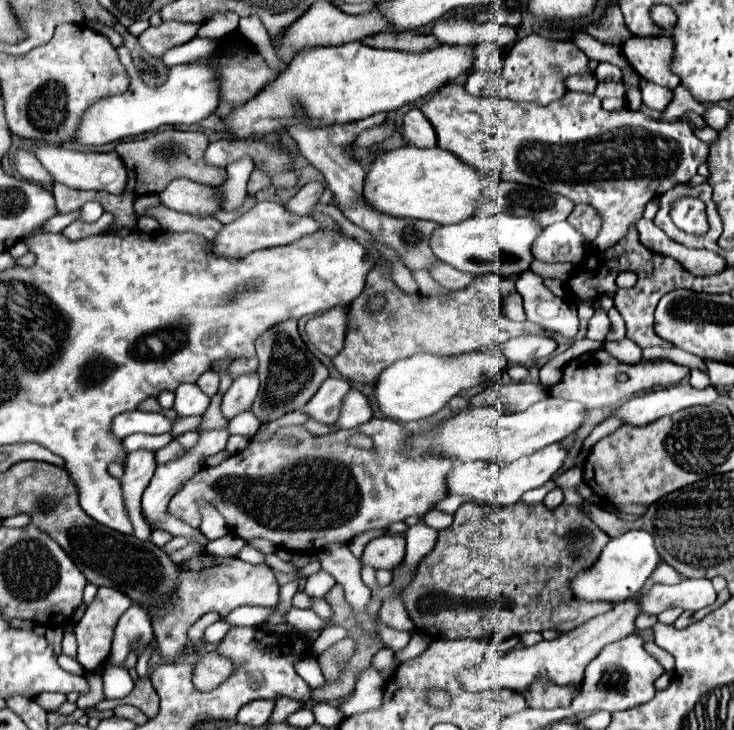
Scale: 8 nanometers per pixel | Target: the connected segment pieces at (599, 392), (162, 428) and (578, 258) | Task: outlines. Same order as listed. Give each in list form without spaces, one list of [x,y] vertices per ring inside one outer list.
[[[596,350],[574,358],[562,374],[562,380],[550,388],[552,398],[576,400],[586,408],[614,408],[626,396],[632,396],[642,390],[650,390],[652,386],[674,386],[688,378],[692,368],[674,364],[670,360],[640,360],[636,364],[626,364],[610,356],[606,350]]]
[[[134,410],[134,412],[118,414],[112,420],[112,434],[118,440],[124,440],[126,436],[138,434],[138,432],[142,432],[142,434],[164,434],[164,432],[170,432],[170,428],[172,428],[172,420],[158,414],[158,412]]]
[[[556,222],[542,230],[542,234],[532,244],[532,254],[542,262],[582,262],[586,250],[582,246],[582,236],[568,224]]]

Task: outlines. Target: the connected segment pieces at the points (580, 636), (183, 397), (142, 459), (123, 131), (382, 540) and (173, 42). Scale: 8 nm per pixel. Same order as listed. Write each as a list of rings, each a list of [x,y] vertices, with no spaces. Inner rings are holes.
[[[626,600],[624,604],[616,604],[612,610],[606,614],[600,614],[586,624],[562,634],[560,638],[546,642],[542,640],[540,644],[528,646],[528,648],[514,648],[506,652],[502,658],[498,658],[498,678],[494,678],[492,688],[510,688],[516,692],[528,690],[530,682],[538,676],[546,676],[556,684],[580,684],[584,680],[584,668],[588,662],[592,662],[598,652],[616,640],[622,640],[630,636],[634,628],[634,618],[638,616],[638,606],[634,600]]]
[[[180,384],[176,390],[174,408],[178,416],[202,416],[210,404],[210,398],[196,384]]]
[[[136,450],[136,452],[130,452],[124,460],[124,476],[120,478],[122,496],[124,496],[126,512],[134,526],[134,536],[138,540],[150,540],[148,524],[144,522],[142,512],[140,512],[140,498],[142,498],[148,482],[152,480],[154,470],[156,470],[154,452]]]
[[[120,46],[118,54],[120,54],[120,62],[130,74],[128,90],[118,96],[106,96],[106,98],[96,100],[96,104],[92,104],[84,112],[70,142],[82,144],[82,146],[102,146],[102,144],[118,142],[130,136],[152,132],[166,124],[192,126],[204,120],[206,116],[214,114],[218,106],[218,82],[216,82],[216,70],[212,66],[206,66],[206,64],[174,66],[170,70],[170,78],[166,80],[166,84],[158,88],[150,88],[144,84],[144,80],[140,80],[140,72],[136,72],[128,48]]]
[[[384,534],[380,538],[374,538],[366,544],[360,562],[364,566],[372,566],[374,570],[380,570],[380,568],[394,570],[404,560],[404,544],[406,544],[404,536]]]
[[[168,20],[168,22],[162,22],[160,26],[148,26],[138,36],[138,42],[148,54],[162,56],[164,50],[192,40],[196,36],[196,30],[198,30],[198,24],[184,24],[178,20]]]

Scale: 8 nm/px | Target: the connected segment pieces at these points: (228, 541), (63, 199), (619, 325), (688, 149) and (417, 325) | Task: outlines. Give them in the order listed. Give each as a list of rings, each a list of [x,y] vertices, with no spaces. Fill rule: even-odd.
[[[229,533],[220,539],[210,541],[208,548],[206,546],[206,552],[218,557],[236,557],[245,545],[245,542],[239,541],[239,538]]]
[[[172,128],[156,132],[156,134],[152,134],[144,140],[132,140],[132,146],[116,146],[116,152],[124,160],[124,164],[134,164],[134,172],[130,172],[128,186],[126,186],[124,194],[112,196],[112,194],[84,192],[84,190],[72,190],[72,188],[62,186],[62,184],[54,184],[54,198],[56,198],[58,212],[62,212],[62,214],[72,212],[72,210],[82,208],[84,202],[96,200],[96,202],[102,204],[102,208],[106,212],[112,212],[116,216],[110,230],[120,234],[120,236],[126,236],[128,232],[132,232],[132,228],[136,228],[136,216],[134,216],[132,204],[138,196],[158,194],[174,178],[190,178],[198,184],[208,184],[208,186],[220,186],[226,180],[226,170],[224,168],[208,166],[204,162],[206,146],[208,146],[208,138],[204,134],[200,134],[200,132],[180,132],[180,130],[172,130]]]
[[[610,308],[608,310],[608,318],[610,318],[610,332],[606,334],[606,340],[612,342],[612,340],[622,340],[624,338],[624,320],[620,318],[620,314],[616,312],[616,308]]]
[[[448,82],[426,104],[422,104],[420,110],[434,126],[438,146],[458,156],[476,172],[536,188],[548,188],[568,196],[574,204],[590,204],[602,220],[602,228],[592,243],[599,252],[616,244],[628,226],[638,222],[648,200],[658,198],[676,184],[688,182],[698,172],[698,166],[708,158],[708,146],[694,134],[694,128],[686,120],[660,122],[644,112],[628,108],[606,112],[600,106],[600,98],[594,94],[566,92],[560,100],[540,106],[534,102],[512,102],[504,98],[476,98],[468,94],[462,84]]]
[[[372,268],[366,276],[364,292],[352,302],[350,326],[346,332],[344,348],[338,356],[332,358],[336,370],[350,382],[372,384],[376,376],[394,364],[400,358],[408,358],[420,352],[434,356],[456,356],[484,350],[492,344],[506,342],[514,336],[538,334],[552,338],[554,332],[532,324],[532,322],[512,322],[502,312],[502,298],[514,290],[512,282],[496,274],[478,276],[468,288],[452,292],[450,296],[422,296],[422,294],[404,294],[400,288],[392,288],[386,268]],[[382,294],[386,296],[386,306],[372,314],[366,310],[366,298]]]

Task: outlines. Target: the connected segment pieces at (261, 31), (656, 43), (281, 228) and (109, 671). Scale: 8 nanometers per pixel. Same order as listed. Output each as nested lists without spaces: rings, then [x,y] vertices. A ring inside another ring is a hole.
[[[248,16],[248,18],[240,18],[240,26],[238,30],[246,36],[246,40],[250,40],[256,50],[260,50],[264,54],[264,58],[268,60],[268,64],[272,68],[276,68],[276,72],[282,72],[286,68],[284,62],[280,62],[272,50],[272,40],[264,28],[264,24],[260,24],[258,16]]]
[[[632,36],[622,46],[624,56],[628,58],[630,66],[646,80],[652,80],[664,88],[676,88],[680,84],[680,78],[674,76],[668,70],[668,60],[672,58],[672,40],[670,38],[636,38]],[[630,50],[634,52],[634,58],[630,58]]]
[[[258,202],[254,204],[254,208],[250,208],[246,214],[242,214],[240,218],[236,218],[234,222],[226,224],[222,228],[222,232],[216,236],[216,240],[212,242],[212,250],[220,256],[232,256],[232,258],[242,258],[254,250],[262,250],[262,248],[274,248],[274,246],[284,246],[284,244],[292,244],[294,240],[304,238],[310,232],[316,232],[320,226],[316,220],[312,220],[310,216],[306,218],[294,218],[292,214],[288,214],[284,210],[282,204],[276,202]]]
[[[118,666],[106,668],[102,674],[102,680],[104,680],[104,698],[124,698],[134,688],[134,682],[128,670]]]

